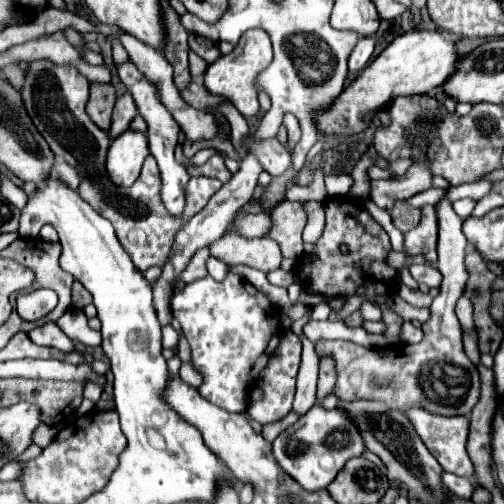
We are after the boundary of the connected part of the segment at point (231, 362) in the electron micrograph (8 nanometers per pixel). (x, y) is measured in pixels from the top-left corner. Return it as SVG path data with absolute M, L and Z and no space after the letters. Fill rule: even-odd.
M227 272L221 282L205 276L183 286L175 292L171 306L189 342L191 366L203 378L199 394L227 412L247 410L247 398L253 388L247 380L259 380L261 370L279 346L281 310L235 272Z

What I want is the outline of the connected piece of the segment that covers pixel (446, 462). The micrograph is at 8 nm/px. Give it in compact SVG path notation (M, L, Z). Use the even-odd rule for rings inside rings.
M413 404L411 408L405 410L405 416L409 418L409 422L413 424L415 432L419 434L419 438L423 440L423 444L429 448L429 452L437 458L437 462L441 464L441 468L445 472L457 474L457 476L465 476L471 478L473 476L473 464L467 456L467 438L469 438L469 418L467 416L437 416L427 412L423 406Z

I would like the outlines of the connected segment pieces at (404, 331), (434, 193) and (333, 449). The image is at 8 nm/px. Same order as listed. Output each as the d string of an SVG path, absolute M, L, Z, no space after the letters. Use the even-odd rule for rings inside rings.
M403 322L399 338L403 342L419 342L419 340L423 340L423 332L421 332L421 328L415 328L411 322Z
M430 188L409 198L407 203L414 204L415 208L421 208L423 205L430 204L435 206L447 193L445 189Z
M317 404L307 414L303 414L291 428L281 432L273 442L273 456L277 464L307 492L327 488L335 480L337 472L345 466L345 462L349 458L361 456L363 450L363 442L359 440L359 436L355 436L351 420L347 420L347 416L343 416L343 412L339 410L323 410Z

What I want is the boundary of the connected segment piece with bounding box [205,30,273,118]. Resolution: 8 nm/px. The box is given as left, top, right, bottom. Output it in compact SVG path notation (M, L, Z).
M247 30L235 50L227 56L219 56L213 64L207 66L205 70L205 86L211 94L225 96L231 100L231 104L245 116L257 116L259 114L259 100L257 100L257 88L255 88L255 78L257 74L267 68L267 64L273 58L271 50L271 40L267 32L263 30Z

